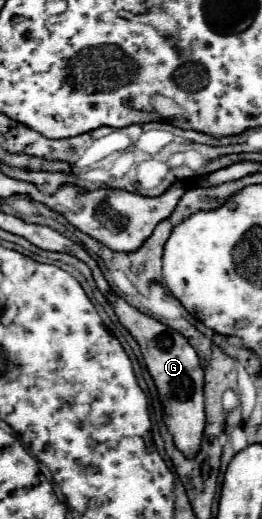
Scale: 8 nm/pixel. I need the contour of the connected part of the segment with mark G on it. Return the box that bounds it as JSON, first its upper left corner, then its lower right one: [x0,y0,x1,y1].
[108,296,206,458]

